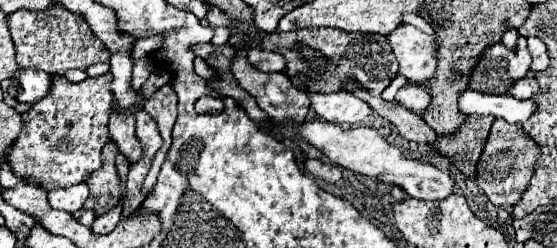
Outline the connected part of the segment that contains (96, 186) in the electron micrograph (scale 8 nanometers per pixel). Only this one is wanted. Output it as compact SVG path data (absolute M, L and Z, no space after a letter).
M109 142L107 148L103 148L103 168L99 172L93 172L85 182L89 184L89 198L83 204L87 210L93 210L97 216L109 212L119 202L119 176L115 172L115 152L117 146Z

